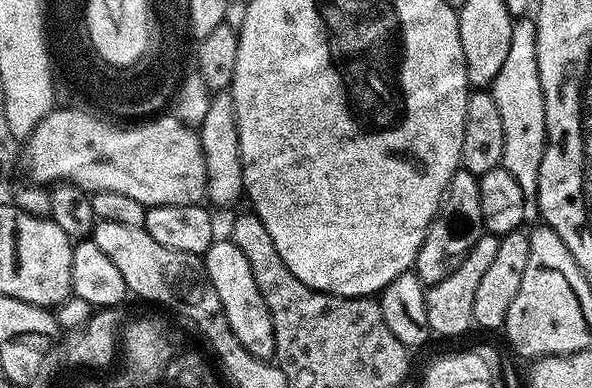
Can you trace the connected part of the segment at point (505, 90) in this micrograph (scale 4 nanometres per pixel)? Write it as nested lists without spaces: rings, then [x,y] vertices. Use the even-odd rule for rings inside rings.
[[[521,17],[513,24],[511,49],[503,69],[493,78],[491,90],[495,105],[499,105],[499,117],[503,117],[503,157],[501,166],[515,177],[519,189],[523,189],[523,213],[526,220],[538,218],[537,186],[539,165],[545,152],[545,102],[537,64],[537,24],[532,18]]]

